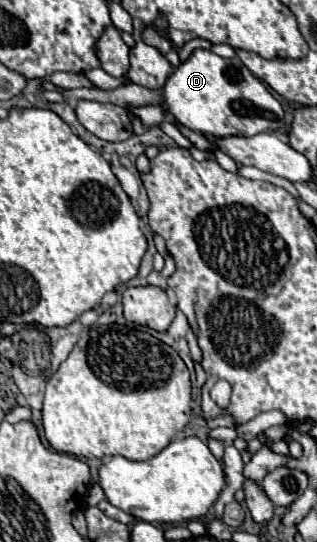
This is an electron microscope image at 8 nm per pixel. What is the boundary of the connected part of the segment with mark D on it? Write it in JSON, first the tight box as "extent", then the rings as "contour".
{"extent":[163,49,285,135],"contour":[[[195,49],[165,81],[163,99],[169,113],[187,129],[205,135],[257,135],[285,127],[281,103],[237,59],[221,59],[213,51]]]}

